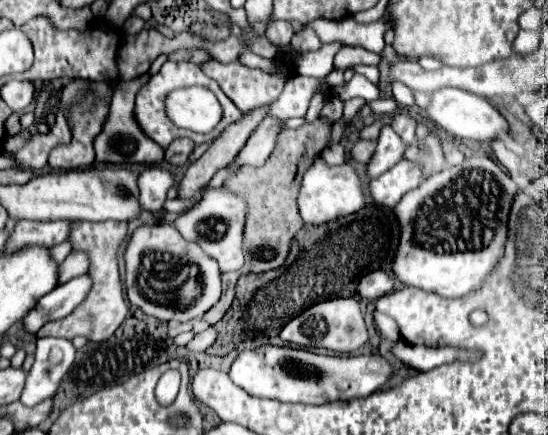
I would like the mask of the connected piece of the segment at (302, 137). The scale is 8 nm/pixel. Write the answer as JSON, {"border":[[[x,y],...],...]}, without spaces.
{"border":[[[318,117],[312,123],[304,123],[298,129],[286,129],[280,135],[276,149],[272,151],[272,155],[266,159],[264,165],[260,165],[260,167],[244,165],[244,167],[240,167],[240,171],[234,177],[230,177],[224,183],[228,189],[248,197],[250,211],[246,217],[246,231],[244,231],[244,251],[248,251],[248,257],[246,257],[246,265],[236,275],[232,275],[232,277],[224,275],[222,299],[204,315],[204,319],[210,325],[218,323],[224,317],[224,313],[228,311],[228,307],[234,299],[234,287],[236,287],[236,281],[240,275],[264,273],[270,269],[278,269],[286,261],[296,233],[304,227],[304,221],[302,221],[302,217],[298,213],[298,205],[296,205],[302,175],[312,167],[314,159],[318,159],[322,155],[322,151],[330,143],[330,137],[332,137],[332,121],[326,121],[324,117]]]}

